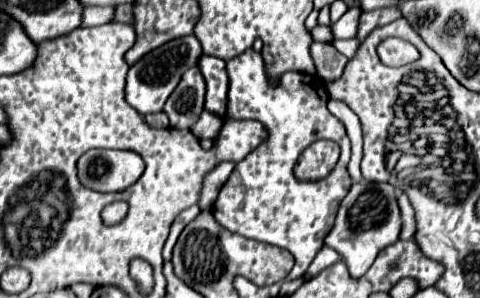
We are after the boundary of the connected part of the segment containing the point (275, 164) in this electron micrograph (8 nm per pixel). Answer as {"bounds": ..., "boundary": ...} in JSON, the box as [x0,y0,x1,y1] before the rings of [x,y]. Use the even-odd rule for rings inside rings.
{"bounds":[213,50,351,280],"boundary":[[[247,50],[241,56],[229,60],[227,74],[229,74],[229,104],[227,104],[225,120],[241,120],[241,118],[243,120],[259,120],[267,126],[269,140],[265,144],[261,144],[257,150],[253,150],[249,154],[249,158],[243,158],[241,162],[235,164],[231,176],[227,178],[225,186],[221,186],[221,192],[213,204],[213,216],[223,228],[229,228],[235,234],[241,234],[247,238],[261,238],[263,242],[271,242],[281,248],[291,248],[291,254],[295,256],[295,266],[293,266],[291,274],[287,276],[287,280],[301,278],[305,274],[305,270],[309,268],[309,264],[313,262],[315,254],[321,250],[323,240],[335,222],[339,202],[345,198],[345,194],[349,192],[349,186],[351,186],[351,176],[347,172],[351,144],[349,144],[345,126],[339,118],[335,118],[329,112],[329,108],[327,108],[329,94],[325,90],[325,82],[321,82],[321,78],[317,78],[317,76],[303,74],[303,72],[285,72],[281,76],[279,88],[271,88],[263,74],[263,58],[255,50]],[[321,138],[335,140],[341,146],[341,156],[339,156],[337,166],[329,172],[329,176],[325,176],[321,180],[315,180],[315,182],[297,180],[295,172],[293,172],[297,158],[311,142],[321,140]]]}

